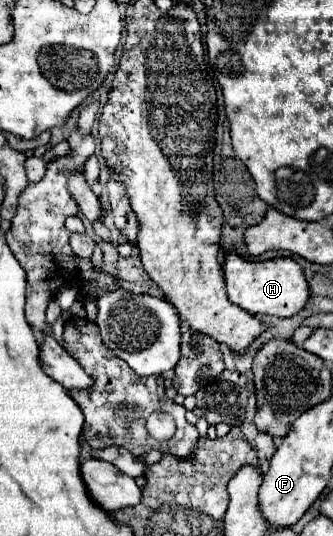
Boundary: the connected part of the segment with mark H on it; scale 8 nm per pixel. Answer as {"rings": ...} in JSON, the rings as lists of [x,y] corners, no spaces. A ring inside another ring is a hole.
{"rings":[[[229,250],[223,262],[223,274],[227,282],[229,300],[253,316],[269,314],[269,316],[289,318],[295,316],[309,300],[309,286],[305,274],[301,266],[291,258],[251,262],[241,258],[235,250]]]}

